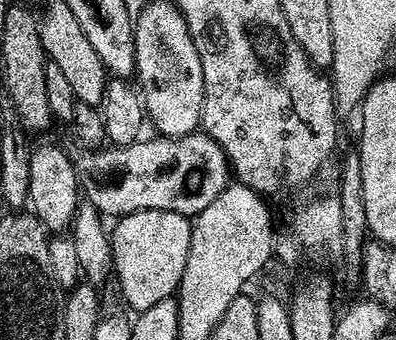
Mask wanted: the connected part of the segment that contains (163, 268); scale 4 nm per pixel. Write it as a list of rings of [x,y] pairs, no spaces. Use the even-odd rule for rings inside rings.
[[[140,210],[134,214],[126,214],[124,218],[116,219],[111,230],[113,243],[113,274],[115,282],[121,285],[121,294],[133,312],[140,312],[159,304],[159,300],[174,297],[177,287],[181,284],[183,268],[187,264],[187,252],[191,248],[190,219],[179,212],[170,210]]]

